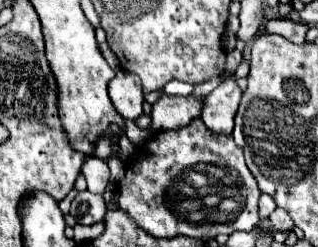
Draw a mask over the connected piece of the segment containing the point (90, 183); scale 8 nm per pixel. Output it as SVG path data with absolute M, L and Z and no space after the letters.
M87 157L85 163L83 163L83 167L81 167L81 173L87 179L87 189L91 193L97 193L97 195L103 197L107 185L111 183L107 161L99 159L99 157Z

